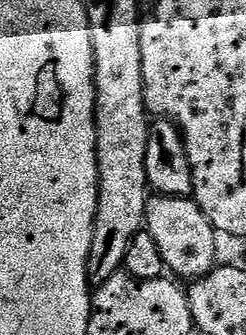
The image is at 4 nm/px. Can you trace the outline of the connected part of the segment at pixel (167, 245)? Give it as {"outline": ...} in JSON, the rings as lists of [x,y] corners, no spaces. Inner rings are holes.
{"outline":[[[153,195],[144,211],[144,222],[150,238],[158,242],[158,251],[162,253],[165,269],[173,277],[181,281],[185,280],[184,282],[191,282],[200,279],[210,269],[217,267],[216,239],[218,239],[218,233],[206,218],[206,214],[202,214],[195,199]]]}

